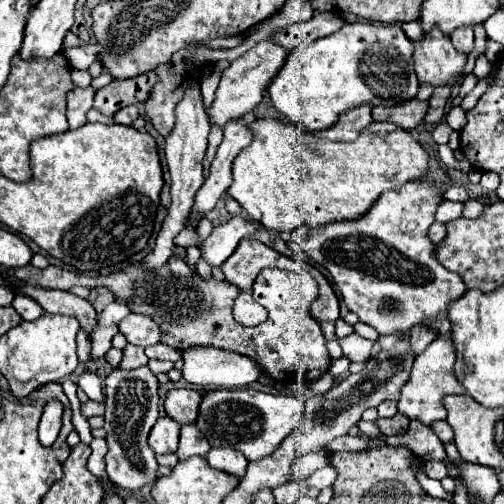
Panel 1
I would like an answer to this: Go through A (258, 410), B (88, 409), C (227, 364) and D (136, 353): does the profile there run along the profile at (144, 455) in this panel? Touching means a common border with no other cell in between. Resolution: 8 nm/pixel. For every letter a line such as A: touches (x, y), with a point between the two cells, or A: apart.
A: apart
B: touches (105, 408)
C: apart
D: touches (130, 369)

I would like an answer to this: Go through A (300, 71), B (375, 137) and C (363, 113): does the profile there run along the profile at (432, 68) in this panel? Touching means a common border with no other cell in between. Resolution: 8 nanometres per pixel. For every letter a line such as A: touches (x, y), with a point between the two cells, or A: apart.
A: touches (413, 66)
B: apart
C: apart

